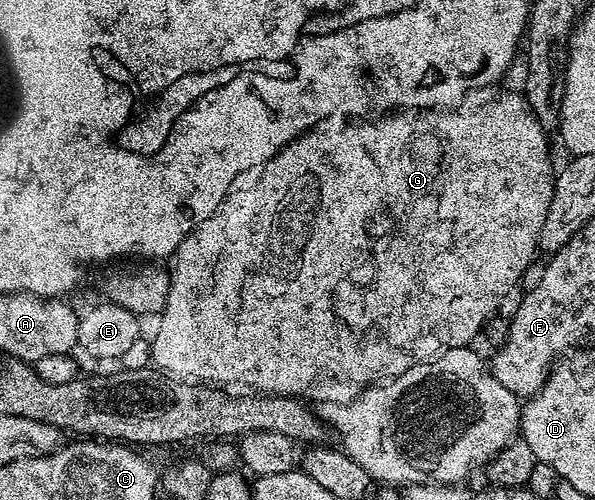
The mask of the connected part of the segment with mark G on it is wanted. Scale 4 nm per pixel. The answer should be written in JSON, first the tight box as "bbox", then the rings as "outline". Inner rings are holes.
{"bbox":[151,87,555,398],"outline":[[[477,87],[477,88],[474,88],[474,89],[473,89],[473,90],[472,90],[472,91],[470,91],[470,92],[468,92],[468,93],[466,93],[466,94],[464,94],[464,97],[463,97],[463,100],[462,100],[462,101],[461,101],[461,102],[460,102],[460,104],[458,104],[458,105],[457,105],[457,106],[456,106],[456,108],[454,108],[454,109],[453,109],[453,110],[452,110],[452,111],[417,111],[417,112],[414,112],[414,113],[413,113],[413,114],[412,114],[412,115],[410,115],[410,114],[409,114],[409,113],[408,113],[408,112],[405,112],[405,111],[393,111],[393,112],[390,112],[390,113],[389,113],[389,114],[388,114],[388,115],[381,115],[381,116],[378,116],[378,117],[377,117],[377,118],[376,118],[376,119],[365,119],[365,120],[362,120],[362,121],[360,121],[360,120],[357,120],[357,119],[353,119],[353,120],[350,120],[350,121],[349,121],[349,122],[348,122],[348,123],[349,123],[349,124],[350,124],[350,125],[333,125],[333,124],[337,124],[337,123],[329,123],[329,124],[325,124],[325,123],[322,123],[322,124],[319,124],[319,125],[314,125],[314,126],[313,126],[313,128],[312,128],[312,129],[308,129],[308,131],[307,131],[307,132],[305,132],[305,133],[303,133],[303,134],[301,134],[301,136],[300,136],[300,137],[296,137],[296,139],[294,139],[294,140],[293,140],[293,141],[292,141],[292,142],[291,142],[291,143],[287,143],[287,144],[286,144],[286,145],[285,145],[285,146],[284,146],[284,147],[282,147],[282,148],[281,148],[281,149],[280,149],[280,150],[279,150],[279,152],[278,152],[278,153],[277,153],[277,154],[275,154],[275,155],[274,155],[274,156],[273,156],[273,158],[272,158],[272,159],[270,159],[270,160],[269,160],[269,161],[268,161],[268,162],[267,162],[267,164],[265,164],[265,165],[263,165],[263,166],[261,166],[261,168],[260,168],[260,170],[259,170],[259,172],[258,172],[258,173],[257,173],[257,174],[256,174],[256,177],[257,177],[257,176],[258,176],[258,177],[257,177],[257,182],[255,182],[255,183],[254,183],[254,185],[249,185],[249,186],[247,186],[247,187],[246,187],[246,189],[240,189],[240,187],[237,187],[237,188],[234,188],[234,189],[233,189],[233,190],[232,190],[232,191],[231,191],[231,192],[230,192],[230,193],[228,193],[228,195],[227,195],[227,196],[225,196],[225,198],[224,198],[224,199],[223,199],[223,203],[222,203],[222,204],[221,204],[221,206],[220,206],[220,207],[219,207],[219,208],[218,208],[218,209],[217,209],[217,210],[216,210],[216,211],[215,211],[215,213],[214,213],[214,214],[213,214],[213,215],[211,215],[211,216],[210,216],[210,217],[208,217],[208,218],[207,218],[207,219],[206,219],[206,220],[205,220],[205,222],[203,222],[203,224],[202,224],[202,225],[197,225],[197,226],[196,226],[196,227],[194,227],[194,229],[192,229],[192,230],[191,230],[191,232],[190,232],[190,233],[189,233],[189,234],[188,234],[188,235],[186,235],[186,237],[185,237],[185,238],[184,238],[184,239],[183,239],[183,243],[179,243],[179,247],[178,247],[178,248],[177,248],[177,251],[176,251],[176,254],[175,254],[175,262],[176,262],[176,261],[177,261],[177,270],[175,270],[175,271],[174,271],[174,273],[171,273],[171,280],[170,280],[170,281],[169,281],[169,282],[168,282],[168,285],[167,285],[167,292],[166,292],[166,294],[165,294],[165,306],[164,306],[164,307],[162,307],[162,308],[161,308],[161,311],[160,311],[160,314],[159,314],[159,320],[161,320],[161,322],[159,322],[159,323],[158,323],[158,325],[157,325],[157,334],[155,334],[155,335],[154,335],[154,337],[151,337],[151,361],[152,361],[152,364],[153,364],[153,365],[154,365],[154,366],[156,366],[156,368],[157,368],[157,369],[158,369],[158,370],[160,370],[160,372],[162,372],[162,373],[164,373],[164,374],[166,374],[166,375],[168,375],[168,376],[169,376],[169,377],[170,377],[170,378],[173,378],[173,379],[176,379],[176,380],[179,380],[179,381],[187,381],[187,382],[193,382],[193,383],[200,383],[200,384],[203,384],[203,385],[208,385],[208,386],[210,386],[210,387],[216,387],[216,388],[218,388],[218,389],[224,389],[224,390],[226,390],[226,391],[248,391],[248,392],[249,392],[249,393],[250,393],[250,394],[253,394],[253,395],[272,395],[272,396],[274,396],[274,397],[296,397],[296,398],[300,398],[300,397],[301,397],[301,396],[302,396],[302,395],[305,395],[305,394],[301,394],[301,393],[305,393],[305,392],[307,392],[307,391],[308,391],[308,389],[309,389],[309,388],[311,388],[311,387],[312,387],[312,385],[313,385],[313,384],[315,384],[315,383],[316,383],[316,381],[317,381],[317,380],[319,380],[319,379],[320,379],[320,377],[330,377],[330,379],[331,379],[331,380],[333,380],[333,381],[342,381],[342,383],[343,383],[343,384],[345,384],[345,385],[361,385],[361,386],[357,386],[357,387],[368,387],[368,386],[370,386],[370,385],[375,385],[375,384],[378,384],[378,383],[384,383],[384,382],[387,382],[387,381],[391,381],[391,380],[393,380],[393,378],[394,378],[394,377],[398,377],[398,376],[399,376],[399,375],[403,375],[403,374],[404,374],[404,373],[405,373],[405,372],[407,372],[407,371],[408,371],[408,370],[409,370],[409,369],[410,369],[410,368],[411,368],[411,367],[415,367],[415,366],[416,366],[416,365],[419,365],[419,364],[421,364],[421,362],[422,362],[422,361],[431,361],[431,360],[433,360],[433,358],[434,358],[434,357],[436,357],[436,356],[437,356],[437,354],[438,354],[438,353],[440,353],[440,352],[442,352],[442,351],[444,351],[444,350],[446,350],[446,349],[464,349],[464,348],[466,348],[466,347],[469,347],[469,346],[472,346],[472,345],[473,345],[473,344],[474,344],[474,342],[473,342],[473,340],[475,340],[475,339],[476,339],[476,337],[477,337],[477,332],[479,332],[479,331],[480,331],[480,329],[481,329],[481,328],[483,328],[483,327],[484,327],[484,325],[485,325],[485,324],[487,324],[487,323],[488,323],[488,321],[489,321],[489,316],[491,316],[491,315],[492,315],[492,313],[493,313],[493,312],[495,312],[495,311],[496,311],[496,309],[497,309],[497,308],[499,308],[499,307],[500,307],[500,305],[501,305],[501,300],[503,300],[503,299],[504,299],[504,297],[505,297],[505,296],[507,296],[507,295],[508,295],[508,293],[509,293],[509,292],[511,292],[511,291],[512,291],[512,289],[513,289],[513,288],[515,288],[515,287],[516,287],[516,285],[517,285],[517,284],[519,284],[519,283],[520,283],[520,281],[521,281],[521,276],[523,276],[523,275],[524,275],[524,273],[525,273],[525,272],[527,272],[527,271],[528,271],[528,269],[529,269],[529,264],[531,264],[531,263],[532,263],[532,261],[533,261],[533,256],[535,256],[535,255],[536,255],[536,256],[538,256],[538,253],[539,253],[539,246],[538,246],[538,244],[537,244],[537,240],[538,240],[538,239],[539,239],[539,235],[540,235],[540,234],[541,234],[541,232],[542,232],[542,231],[543,231],[543,219],[547,219],[547,211],[548,211],[548,210],[549,210],[549,208],[550,208],[550,207],[551,207],[551,199],[552,199],[552,198],[553,198],[553,183],[554,183],[554,180],[555,180],[555,168],[554,168],[554,169],[553,169],[553,161],[552,161],[552,159],[551,159],[551,158],[549,158],[549,141],[548,141],[548,139],[547,139],[547,138],[545,138],[545,137],[548,137],[548,136],[547,136],[547,130],[546,130],[546,129],[544,129],[544,127],[543,127],[543,126],[541,126],[541,124],[540,124],[540,123],[539,123],[539,119],[538,119],[538,118],[537,118],[537,116],[536,116],[536,115],[534,115],[534,114],[533,114],[533,110],[532,110],[532,109],[530,109],[530,108],[529,108],[529,103],[528,103],[528,101],[526,101],[526,100],[525,100],[525,98],[524,98],[524,96],[522,96],[522,94],[521,94],[521,93],[520,93],[520,92],[517,92],[517,93],[512,93],[512,91],[511,91],[511,90],[509,90],[509,89],[501,89],[501,88],[502,88],[502,87]]]}

